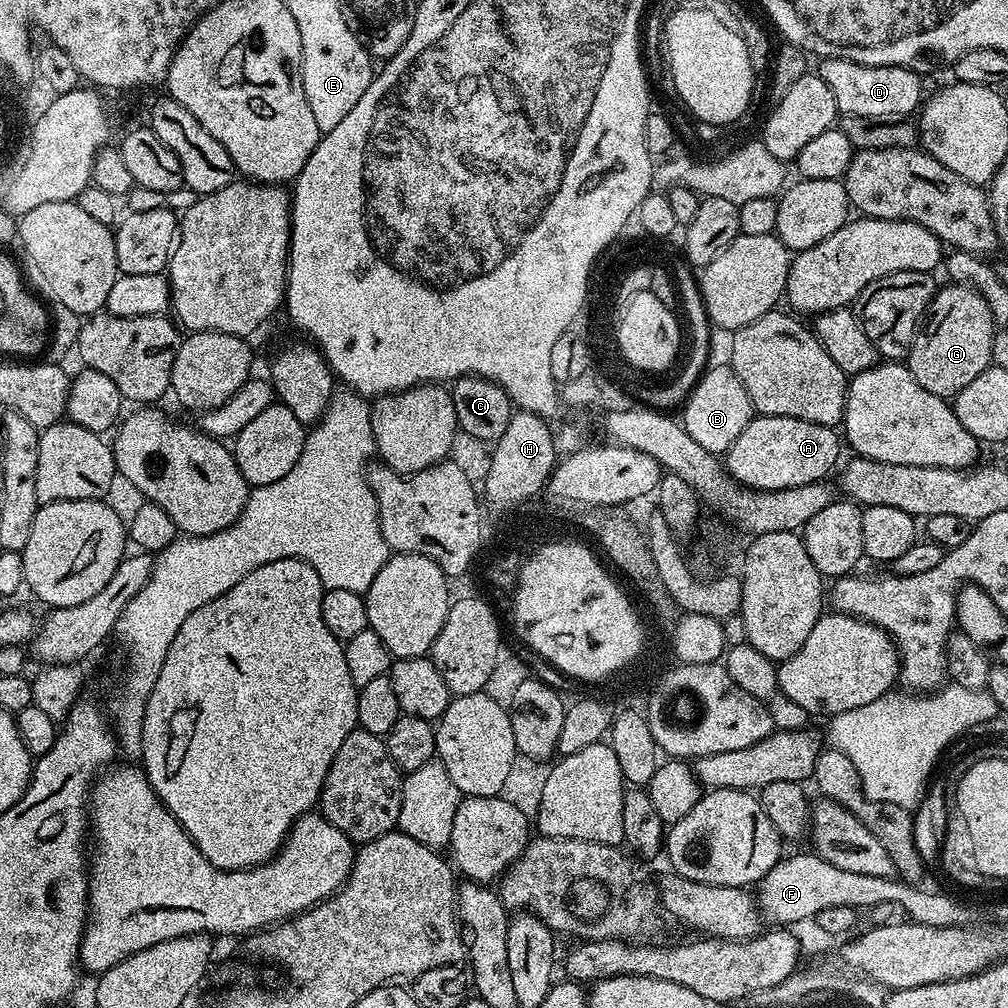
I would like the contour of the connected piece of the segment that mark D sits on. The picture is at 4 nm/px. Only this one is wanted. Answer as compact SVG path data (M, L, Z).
M829 56L819 62L821 64L818 75L822 82L826 82L826 86L830 86L830 94L834 94L837 113L844 116L861 116L871 121L889 122L897 118L911 117L921 107L922 97L925 95L924 88L920 85L922 76L911 68L866 66L850 62L841 56Z

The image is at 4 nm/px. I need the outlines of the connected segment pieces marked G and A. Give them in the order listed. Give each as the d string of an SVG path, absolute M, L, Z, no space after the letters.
M945 283L928 304L926 319L912 339L906 366L930 394L955 398L992 364L994 322L986 298L965 284Z
M756 414L746 430L734 438L734 446L728 448L726 467L728 475L739 484L746 488L756 488L759 492L806 486L823 481L827 477L824 475L832 467L837 467L840 444L842 448L842 440L836 428L806 422L802 418Z

